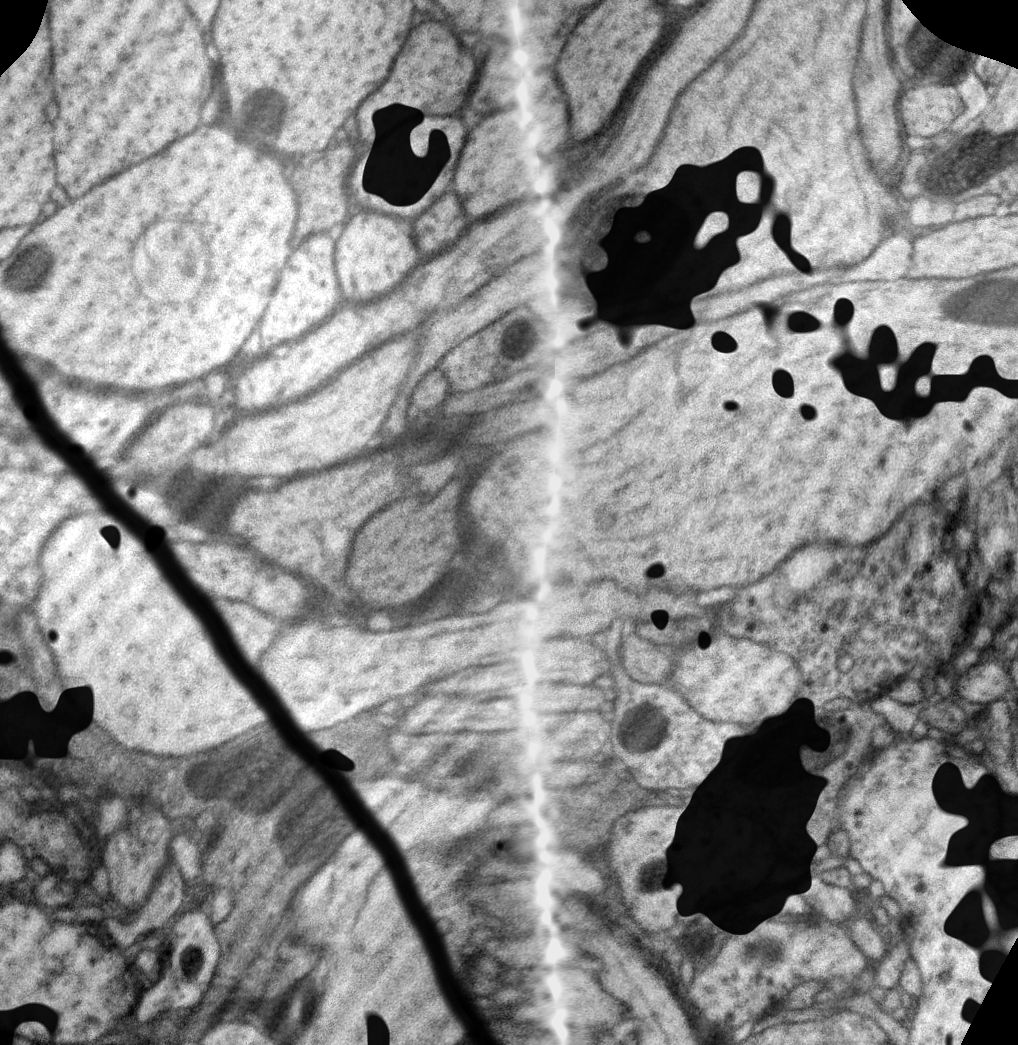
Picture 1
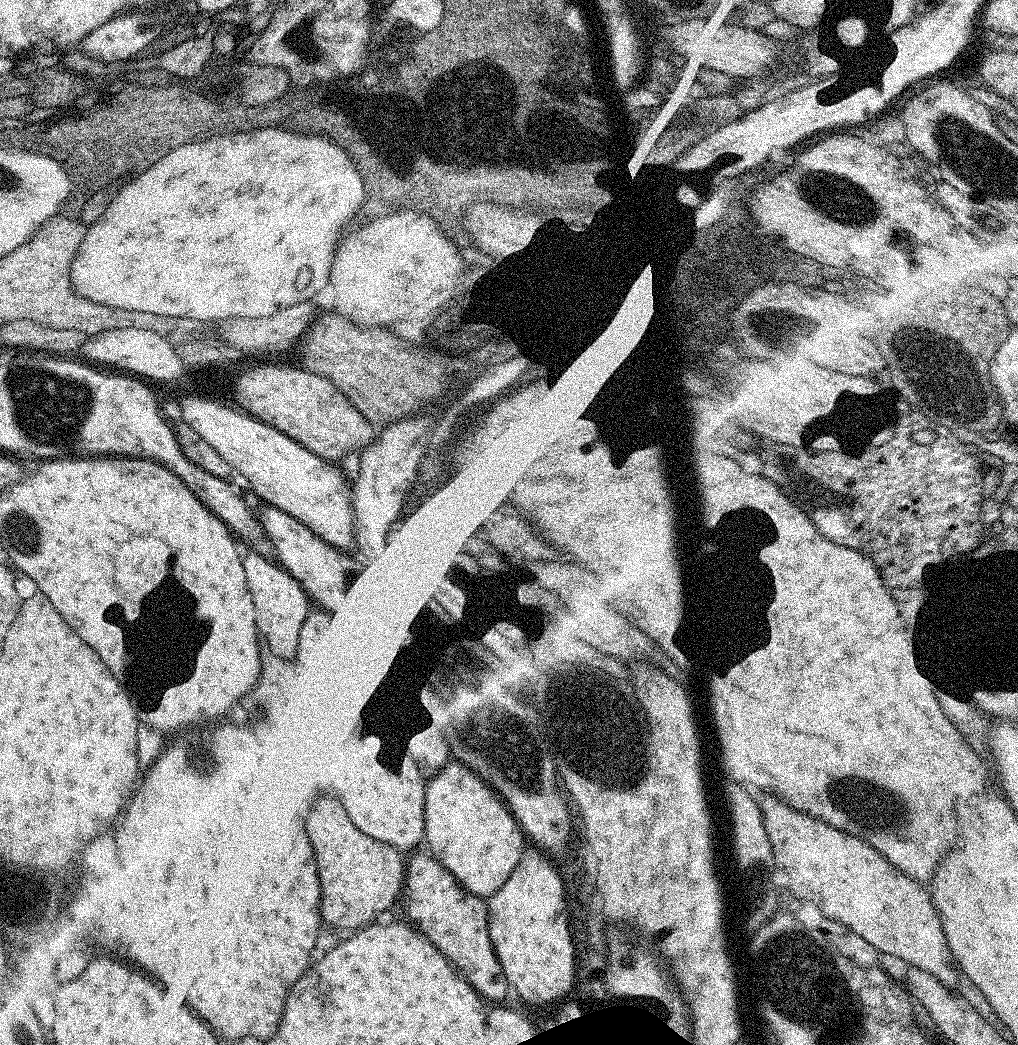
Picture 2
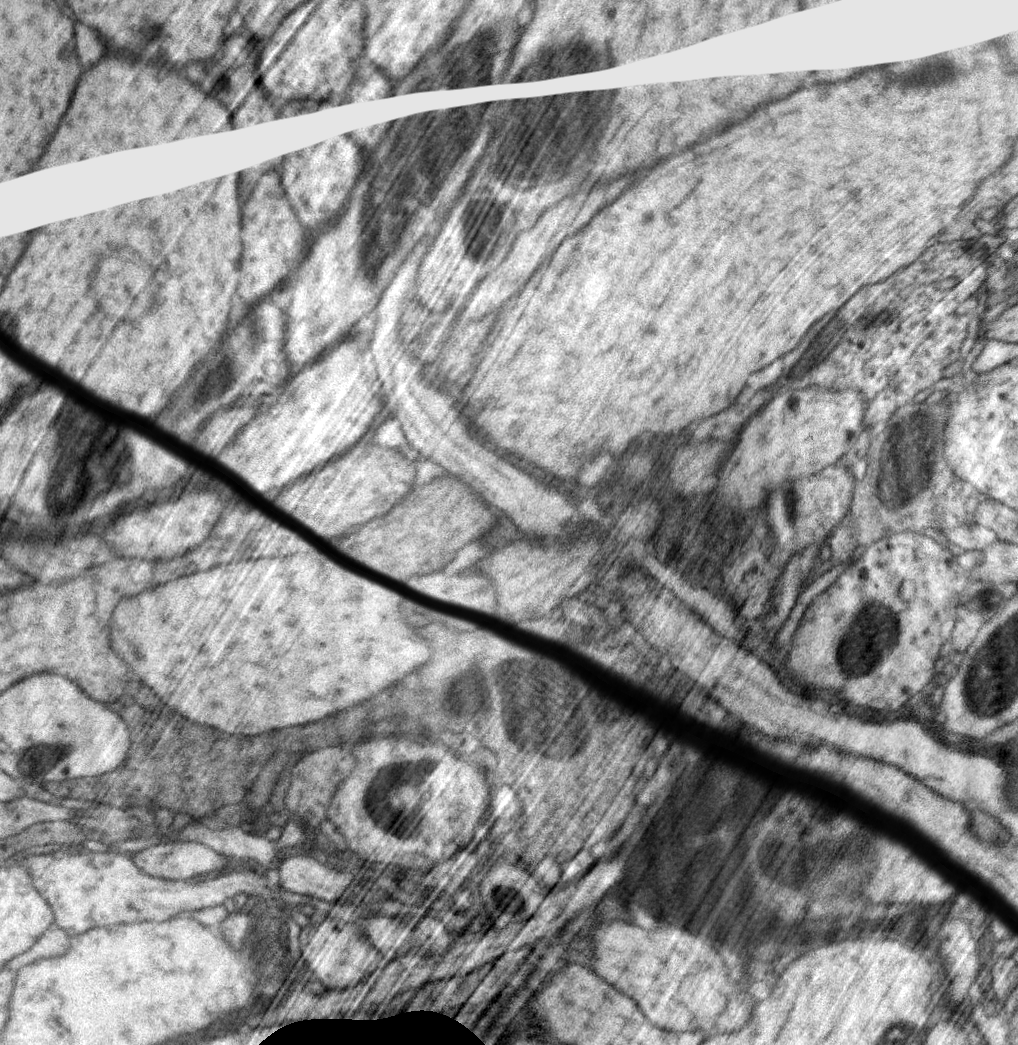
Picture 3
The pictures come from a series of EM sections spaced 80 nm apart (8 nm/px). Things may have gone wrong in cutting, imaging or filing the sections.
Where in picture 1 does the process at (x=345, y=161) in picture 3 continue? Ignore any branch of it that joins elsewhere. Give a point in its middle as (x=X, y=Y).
(x=373, y=251)

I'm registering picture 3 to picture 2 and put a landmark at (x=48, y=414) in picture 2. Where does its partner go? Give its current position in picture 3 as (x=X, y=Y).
(x=75, y=444)

